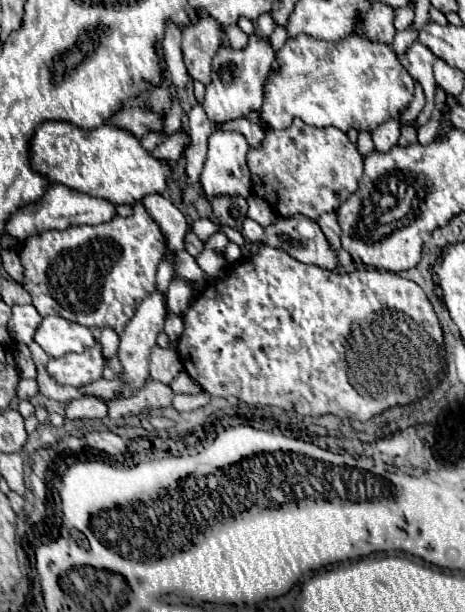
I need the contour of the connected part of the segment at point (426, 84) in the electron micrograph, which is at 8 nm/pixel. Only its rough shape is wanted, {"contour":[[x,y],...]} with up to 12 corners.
{"contour":[[413,42],[401,56],[401,66],[417,80],[427,98],[419,126],[435,104],[433,52]]}

